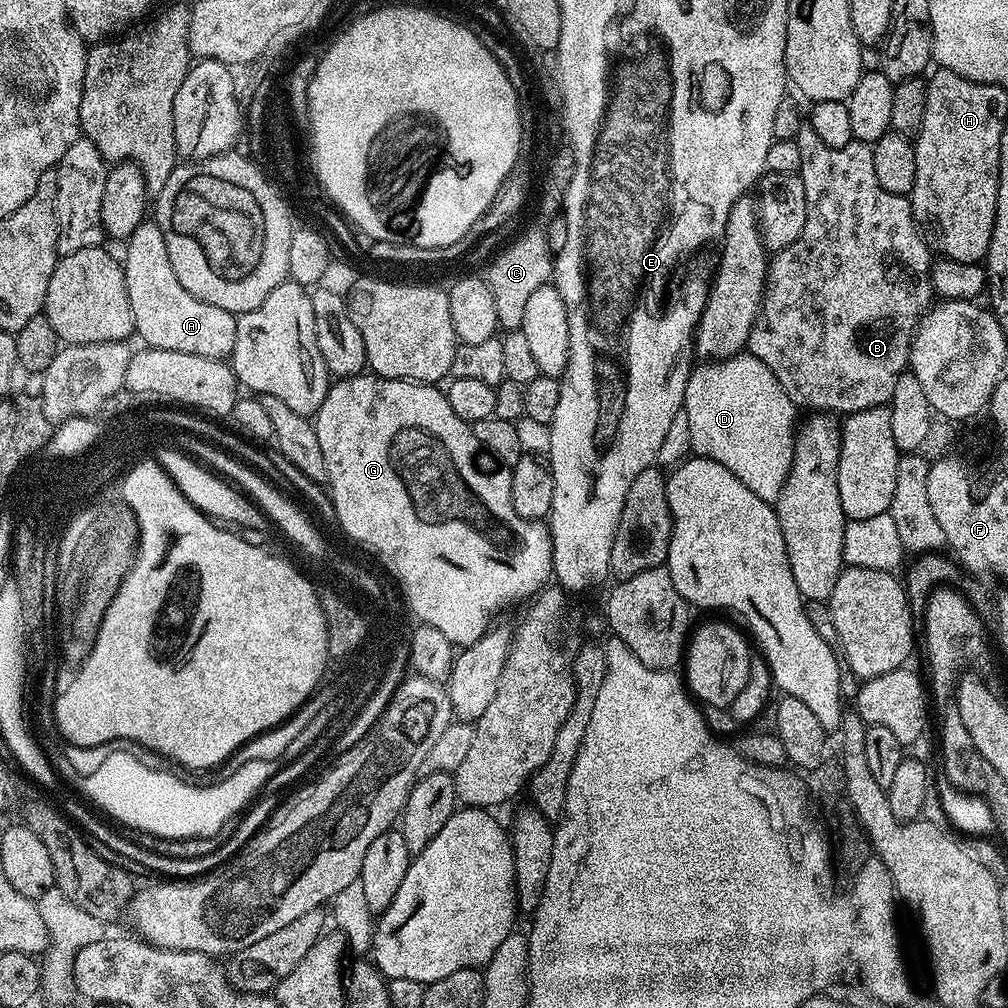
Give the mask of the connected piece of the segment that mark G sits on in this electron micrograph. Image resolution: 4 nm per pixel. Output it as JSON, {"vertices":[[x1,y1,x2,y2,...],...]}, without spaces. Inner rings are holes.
{"vertices":[[375,374,346,376,337,379,329,387,322,406,315,414,314,423,322,458,326,458,326,491,332,495,332,508,336,511,336,520,341,530,354,543,361,544,365,553,384,559,384,564,392,568,394,578,398,578,403,603,411,615,413,612,417,616,415,619,419,623,434,626,434,630,446,634,454,646,467,646,484,636,493,623,492,616,498,615,507,604,515,600,527,601,549,583,552,576,552,535,548,533,547,523,527,520,517,514,510,498,512,469,490,462,489,457,482,454,478,438,474,438,472,433,472,425,450,410,447,395,439,387,415,384,412,380,387,380,385,376]]}

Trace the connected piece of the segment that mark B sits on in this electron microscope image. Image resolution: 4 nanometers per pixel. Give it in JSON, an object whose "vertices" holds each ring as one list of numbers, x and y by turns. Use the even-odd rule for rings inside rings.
{"vertices":[[801,123,796,139,798,150,802,150,802,166,799,178,806,190,806,226,802,226,802,234,790,246,775,253,768,262,768,277,764,283,764,300,760,304,760,313,756,315,754,326,750,330,747,351,754,358,766,362,770,374,778,378,782,390,786,390,797,409,812,408,813,413,827,412,829,414,847,414,879,408,887,405,894,394,894,386,898,386,898,378,909,371,912,358,912,337,920,324,920,317,932,307,934,293,932,291,933,253,916,227,912,217,912,201,908,196,890,194,878,186,878,178,874,174,874,154,867,144,853,142,841,148,831,148,814,134,807,124]]}

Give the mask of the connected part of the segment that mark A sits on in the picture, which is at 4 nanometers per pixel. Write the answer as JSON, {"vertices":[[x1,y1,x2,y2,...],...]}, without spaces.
{"vertices":[[155,222,140,224,138,230,130,234,125,248,128,249,122,255,122,263,130,310,136,323,135,335,140,335,143,343,150,348,182,350,182,354,227,361,234,350,237,317,194,298,194,294,178,282,178,274,174,274,174,266,170,266,166,238,162,238,159,226]]}

